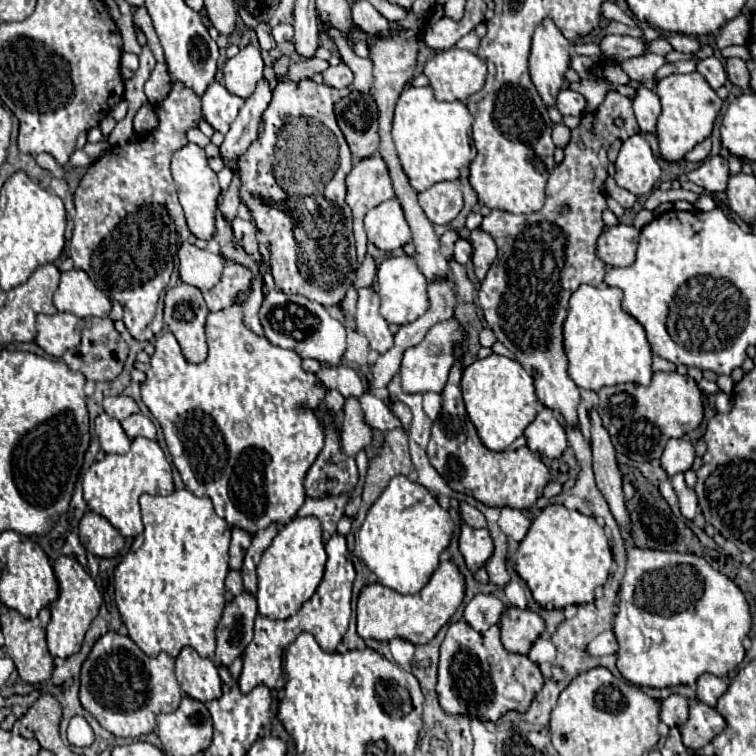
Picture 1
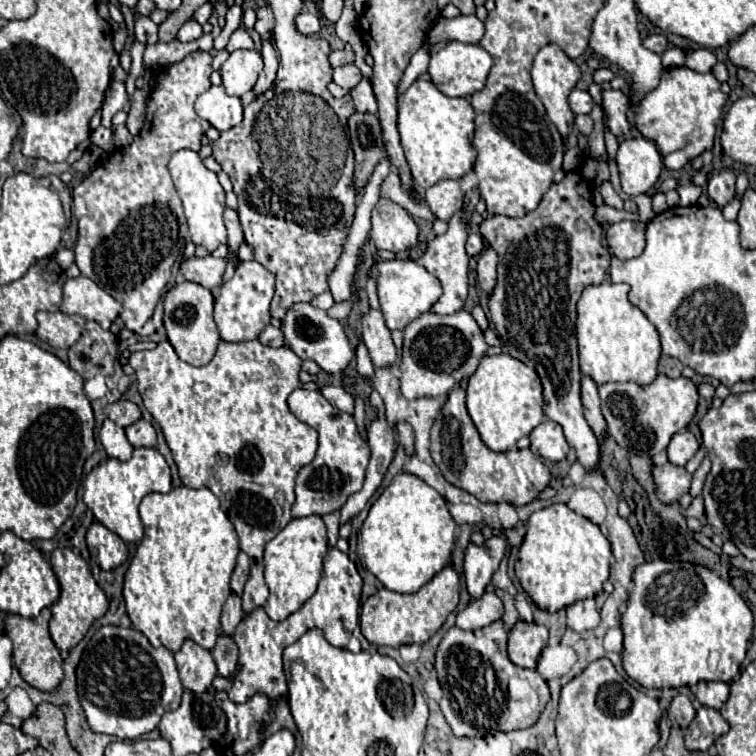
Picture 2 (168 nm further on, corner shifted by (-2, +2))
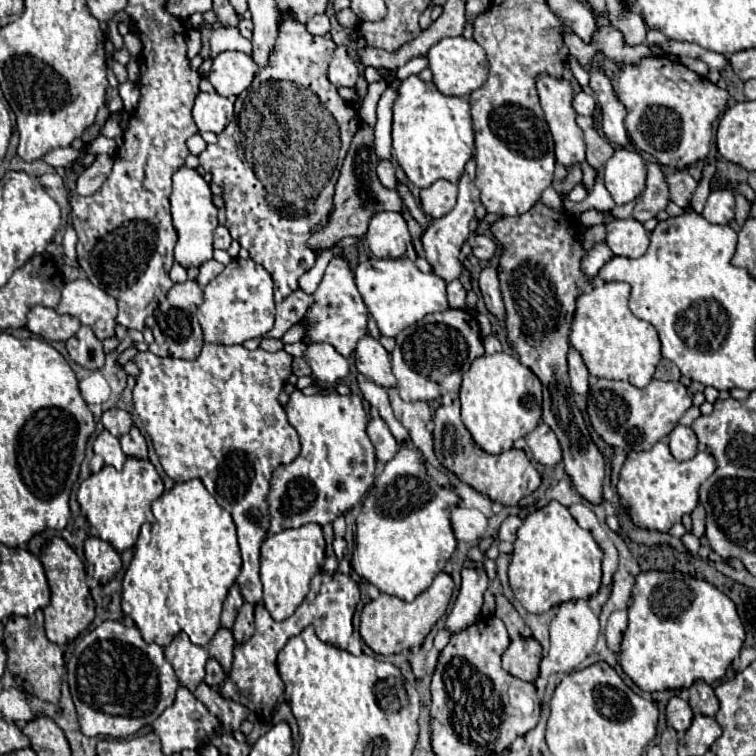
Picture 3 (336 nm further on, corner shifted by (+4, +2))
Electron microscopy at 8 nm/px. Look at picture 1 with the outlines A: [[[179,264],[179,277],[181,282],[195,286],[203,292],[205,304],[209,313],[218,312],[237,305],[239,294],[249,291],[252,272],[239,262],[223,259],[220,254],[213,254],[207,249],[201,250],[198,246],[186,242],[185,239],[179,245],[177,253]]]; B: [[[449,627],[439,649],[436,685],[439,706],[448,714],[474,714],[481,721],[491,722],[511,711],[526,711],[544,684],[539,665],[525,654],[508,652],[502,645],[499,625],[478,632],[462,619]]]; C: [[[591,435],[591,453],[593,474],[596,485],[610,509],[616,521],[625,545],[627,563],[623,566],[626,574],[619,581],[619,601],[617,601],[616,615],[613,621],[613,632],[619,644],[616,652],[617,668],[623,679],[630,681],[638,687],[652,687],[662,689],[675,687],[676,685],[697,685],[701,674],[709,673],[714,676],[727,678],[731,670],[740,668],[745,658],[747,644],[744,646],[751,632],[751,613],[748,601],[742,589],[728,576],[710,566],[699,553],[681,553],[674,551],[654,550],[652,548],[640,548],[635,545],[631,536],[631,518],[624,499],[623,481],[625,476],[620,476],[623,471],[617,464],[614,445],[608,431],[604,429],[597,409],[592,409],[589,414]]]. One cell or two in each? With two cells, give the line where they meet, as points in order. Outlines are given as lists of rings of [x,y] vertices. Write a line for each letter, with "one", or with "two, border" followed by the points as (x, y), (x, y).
A: two, border (223, 259), (221, 276), (213, 286), (203, 293)
B: one
C: one

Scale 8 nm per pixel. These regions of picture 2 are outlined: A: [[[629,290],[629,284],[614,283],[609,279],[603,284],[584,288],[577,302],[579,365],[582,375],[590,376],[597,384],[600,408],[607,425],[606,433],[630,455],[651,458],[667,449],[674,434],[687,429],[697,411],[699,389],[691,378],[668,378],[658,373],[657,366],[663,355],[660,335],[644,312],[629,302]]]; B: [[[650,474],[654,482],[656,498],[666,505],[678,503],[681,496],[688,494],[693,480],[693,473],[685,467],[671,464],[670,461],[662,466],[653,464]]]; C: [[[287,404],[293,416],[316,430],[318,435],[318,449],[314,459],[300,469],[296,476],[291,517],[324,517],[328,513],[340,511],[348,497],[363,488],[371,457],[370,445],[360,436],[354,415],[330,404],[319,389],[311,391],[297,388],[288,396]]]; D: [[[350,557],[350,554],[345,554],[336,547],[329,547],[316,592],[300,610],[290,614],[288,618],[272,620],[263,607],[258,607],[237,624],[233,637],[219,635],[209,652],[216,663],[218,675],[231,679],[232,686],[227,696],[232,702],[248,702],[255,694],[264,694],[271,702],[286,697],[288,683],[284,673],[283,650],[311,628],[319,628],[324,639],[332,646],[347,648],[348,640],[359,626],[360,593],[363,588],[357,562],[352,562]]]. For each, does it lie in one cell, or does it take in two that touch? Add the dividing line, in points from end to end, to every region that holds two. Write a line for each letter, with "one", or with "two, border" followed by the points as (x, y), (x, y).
A: two, border (658, 373), (652, 381), (645, 385), (628, 380), (606, 382), (597, 385)
B: one
C: one
D: two, border (233, 637), (238, 655), (236, 670), (232, 674), (231, 679)

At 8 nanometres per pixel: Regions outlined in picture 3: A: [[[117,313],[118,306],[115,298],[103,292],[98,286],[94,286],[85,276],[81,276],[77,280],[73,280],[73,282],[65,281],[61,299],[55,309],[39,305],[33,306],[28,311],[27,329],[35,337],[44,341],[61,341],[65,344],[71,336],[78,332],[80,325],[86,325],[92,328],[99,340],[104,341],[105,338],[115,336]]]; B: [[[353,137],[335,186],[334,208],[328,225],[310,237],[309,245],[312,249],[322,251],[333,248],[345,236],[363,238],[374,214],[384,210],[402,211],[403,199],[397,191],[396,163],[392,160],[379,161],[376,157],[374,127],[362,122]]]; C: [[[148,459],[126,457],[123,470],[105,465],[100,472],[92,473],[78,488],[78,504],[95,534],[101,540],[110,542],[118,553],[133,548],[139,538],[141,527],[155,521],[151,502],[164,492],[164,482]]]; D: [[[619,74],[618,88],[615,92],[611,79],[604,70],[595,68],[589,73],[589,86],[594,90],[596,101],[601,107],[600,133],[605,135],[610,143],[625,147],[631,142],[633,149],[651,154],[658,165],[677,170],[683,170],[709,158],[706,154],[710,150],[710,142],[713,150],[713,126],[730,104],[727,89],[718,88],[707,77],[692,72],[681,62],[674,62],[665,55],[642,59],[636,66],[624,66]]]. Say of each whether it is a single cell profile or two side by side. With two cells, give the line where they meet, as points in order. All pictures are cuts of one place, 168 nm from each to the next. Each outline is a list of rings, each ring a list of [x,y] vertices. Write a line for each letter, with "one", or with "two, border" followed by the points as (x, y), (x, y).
A: two, border (54, 309), (59, 313), (73, 315), (81, 324)
B: two, border (379, 161), (375, 167), (375, 173), (379, 181), (384, 187), (396, 190)
C: one
D: two, border (616, 92), (615, 96), (625, 108), (626, 113), (623, 118), (623, 125), (630, 141)

